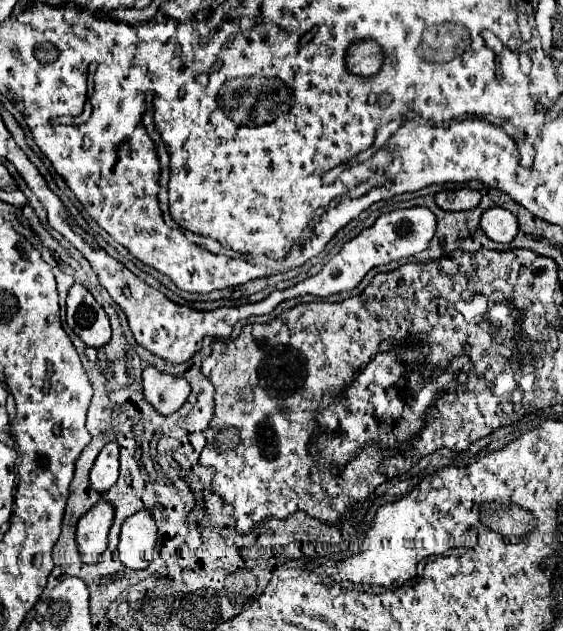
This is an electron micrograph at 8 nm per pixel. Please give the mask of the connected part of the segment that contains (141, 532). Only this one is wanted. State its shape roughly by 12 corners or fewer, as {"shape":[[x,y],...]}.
{"shape":[[149,513],[125,519],[119,561],[145,569],[153,559],[157,527]]}

